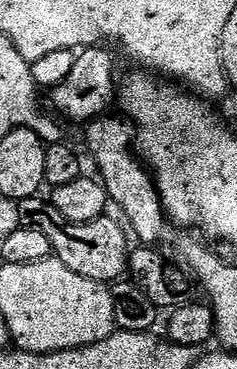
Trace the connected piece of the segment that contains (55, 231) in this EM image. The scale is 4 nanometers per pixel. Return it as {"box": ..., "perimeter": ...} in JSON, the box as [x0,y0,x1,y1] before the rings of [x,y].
{"box":[18,197,130,284],"perimeter":[[[44,197],[24,198],[18,202],[20,226],[31,228],[40,232],[51,240],[51,248],[58,262],[61,262],[71,272],[79,272],[79,276],[87,276],[87,280],[104,282],[106,284],[116,283],[126,277],[129,269],[129,246],[130,235],[126,227],[116,222],[112,216],[106,216],[99,220],[91,220],[87,224],[75,224],[68,222],[66,218],[56,210],[52,201]]]}

